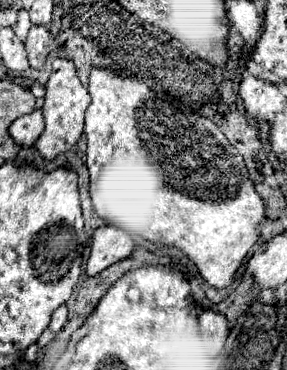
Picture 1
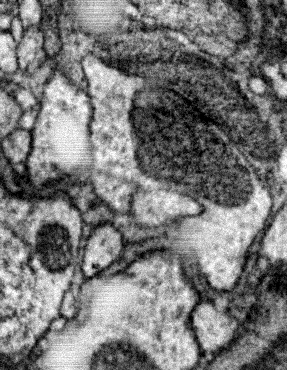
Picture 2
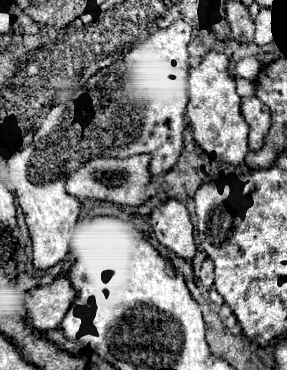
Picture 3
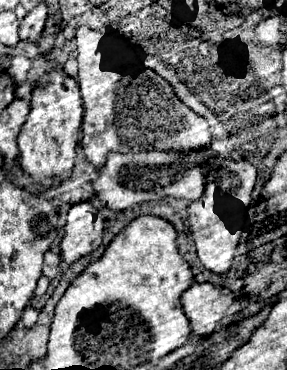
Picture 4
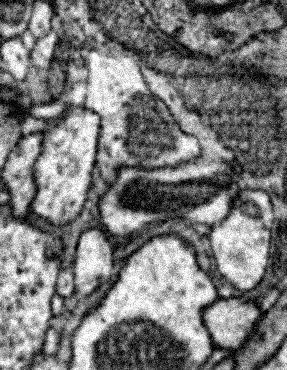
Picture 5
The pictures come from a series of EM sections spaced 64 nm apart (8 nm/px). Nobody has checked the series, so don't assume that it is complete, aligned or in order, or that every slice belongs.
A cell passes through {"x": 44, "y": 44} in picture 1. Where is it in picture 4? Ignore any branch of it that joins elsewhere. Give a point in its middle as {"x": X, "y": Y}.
{"x": 30, "y": 30}

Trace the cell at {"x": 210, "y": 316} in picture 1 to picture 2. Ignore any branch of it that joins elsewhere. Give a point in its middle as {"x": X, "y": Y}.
{"x": 213, "y": 329}

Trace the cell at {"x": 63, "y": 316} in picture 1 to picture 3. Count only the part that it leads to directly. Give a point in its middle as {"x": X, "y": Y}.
{"x": 206, "y": 274}

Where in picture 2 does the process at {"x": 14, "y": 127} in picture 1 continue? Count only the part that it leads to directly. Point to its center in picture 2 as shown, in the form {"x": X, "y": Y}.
{"x": 16, "y": 146}

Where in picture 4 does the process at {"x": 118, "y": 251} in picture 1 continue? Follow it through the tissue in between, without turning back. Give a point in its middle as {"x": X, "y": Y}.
{"x": 84, "y": 226}

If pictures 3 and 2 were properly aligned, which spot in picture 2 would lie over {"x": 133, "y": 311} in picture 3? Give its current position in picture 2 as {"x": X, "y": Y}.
{"x": 138, "y": 339}

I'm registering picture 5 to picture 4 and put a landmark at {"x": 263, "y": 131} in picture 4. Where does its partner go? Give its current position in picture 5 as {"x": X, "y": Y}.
{"x": 267, "y": 151}

